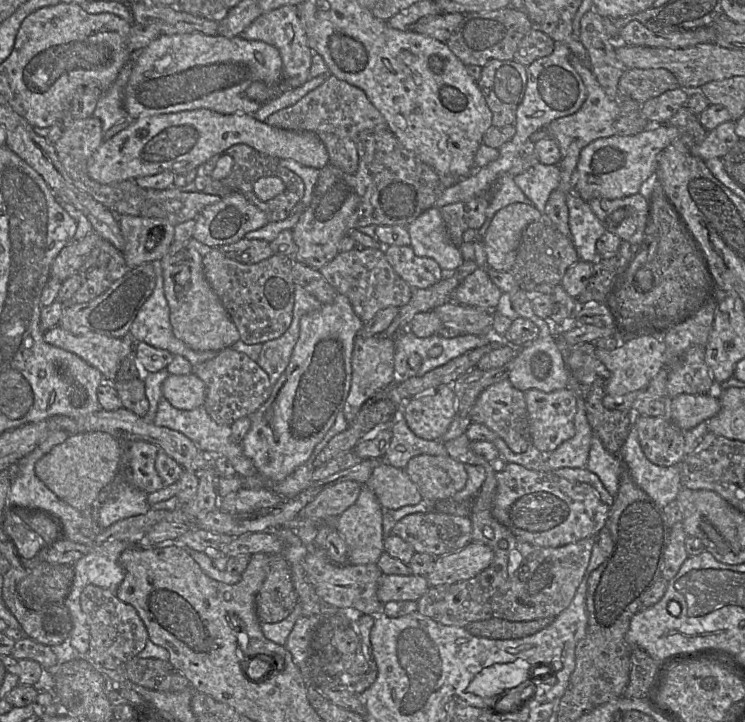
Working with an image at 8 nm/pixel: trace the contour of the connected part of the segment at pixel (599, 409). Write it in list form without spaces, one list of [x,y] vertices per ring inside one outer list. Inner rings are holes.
[[[598,378],[592,384],[582,384],[582,398],[593,433],[608,452],[617,455],[633,426],[634,414],[607,409],[603,405],[607,380]]]

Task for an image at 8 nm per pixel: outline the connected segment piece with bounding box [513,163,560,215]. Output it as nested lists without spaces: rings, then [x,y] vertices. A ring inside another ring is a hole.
[[[537,163],[525,172],[513,176],[513,181],[543,215],[551,192],[560,184],[560,169],[558,165]]]

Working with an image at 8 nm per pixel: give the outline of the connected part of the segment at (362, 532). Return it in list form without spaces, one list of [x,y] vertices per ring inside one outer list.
[[[363,486],[357,501],[333,520],[333,527],[337,529],[347,545],[348,563],[354,565],[365,565],[377,563],[384,552],[382,506],[375,494]]]

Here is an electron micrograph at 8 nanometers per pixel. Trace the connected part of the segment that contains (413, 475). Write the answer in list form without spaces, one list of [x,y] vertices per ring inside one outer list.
[[[418,455],[409,460],[404,470],[418,487],[423,499],[429,502],[452,497],[467,482],[465,465],[449,455]]]

